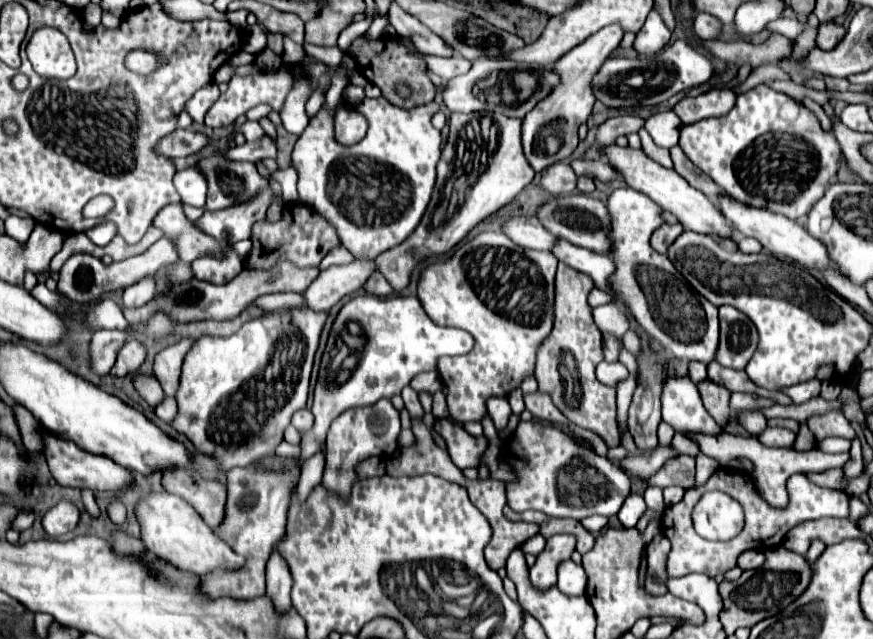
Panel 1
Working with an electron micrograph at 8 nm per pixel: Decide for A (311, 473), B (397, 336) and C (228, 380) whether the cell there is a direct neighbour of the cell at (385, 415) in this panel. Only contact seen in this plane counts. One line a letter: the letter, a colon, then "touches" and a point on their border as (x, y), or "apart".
A: touches (324, 468)
B: touches (347, 410)
C: apart

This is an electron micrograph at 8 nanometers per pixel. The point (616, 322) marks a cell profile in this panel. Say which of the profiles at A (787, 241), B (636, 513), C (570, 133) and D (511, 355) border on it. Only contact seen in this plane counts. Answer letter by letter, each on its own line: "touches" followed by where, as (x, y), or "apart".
A: apart
B: apart
C: apart
D: apart

